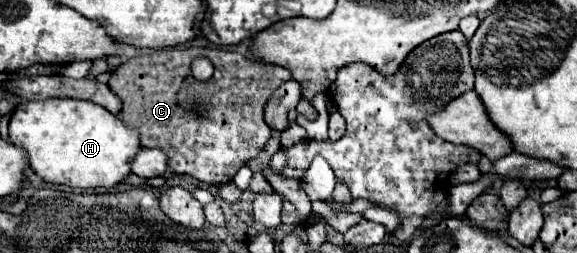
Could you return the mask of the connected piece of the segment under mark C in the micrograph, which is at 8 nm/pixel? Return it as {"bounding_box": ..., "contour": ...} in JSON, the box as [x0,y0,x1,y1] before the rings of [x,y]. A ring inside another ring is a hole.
{"bounding_box":[110,48,290,184],"contour":[[[162,48],[156,50],[156,56],[140,56],[126,62],[126,66],[112,74],[110,88],[124,102],[124,110],[120,114],[122,122],[138,130],[142,148],[158,148],[166,152],[170,172],[186,174],[206,184],[226,184],[234,178],[236,170],[256,158],[268,142],[270,128],[264,124],[262,110],[270,94],[286,80],[290,80],[288,70],[248,60],[238,52],[218,48]],[[198,56],[208,56],[214,64],[214,76],[208,82],[192,78],[190,62]]]}

